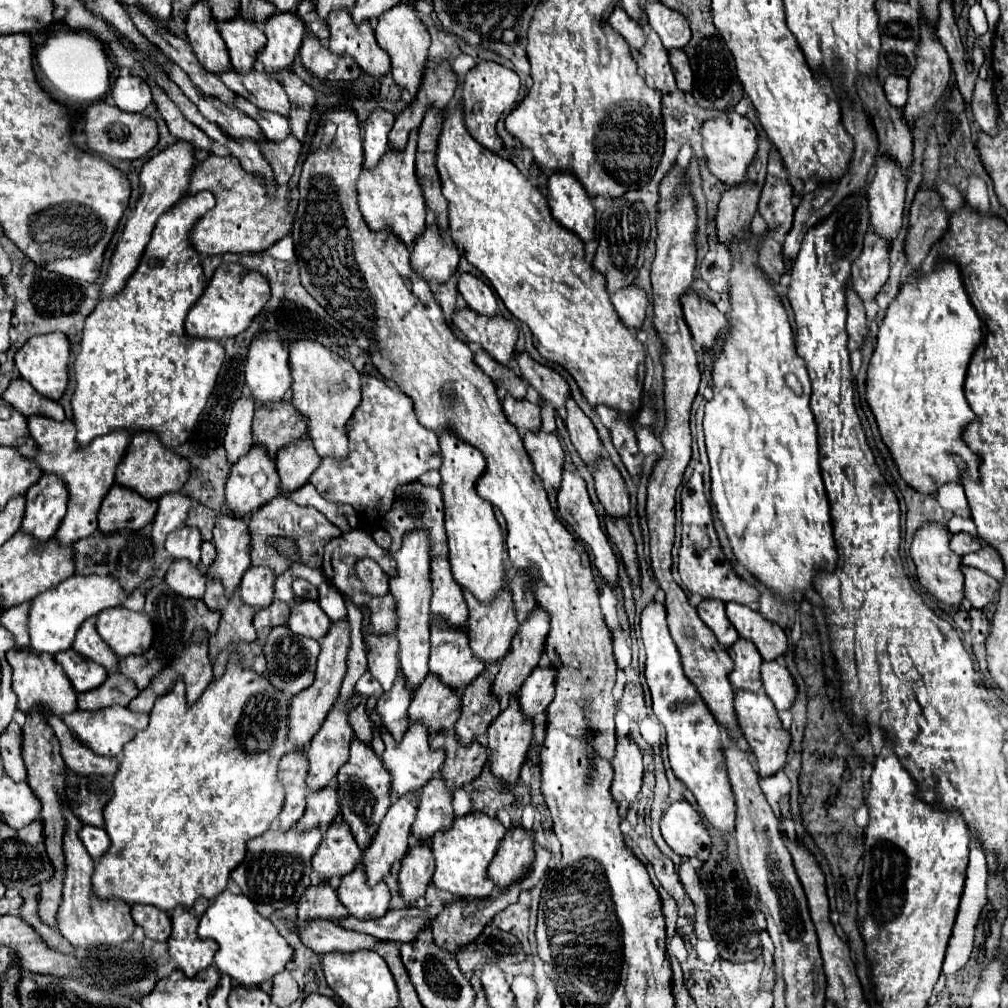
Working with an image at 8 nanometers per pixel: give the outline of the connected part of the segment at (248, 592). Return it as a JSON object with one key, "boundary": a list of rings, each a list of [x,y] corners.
{"boundary":[[[250,566],[240,582],[242,602],[252,606],[254,610],[262,610],[270,606],[274,600],[274,574],[264,566]]]}

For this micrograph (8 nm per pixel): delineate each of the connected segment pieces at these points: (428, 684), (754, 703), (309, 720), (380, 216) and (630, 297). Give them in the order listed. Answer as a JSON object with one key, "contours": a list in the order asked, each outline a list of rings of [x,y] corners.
{"contours":[[[[428,674],[422,686],[414,692],[408,708],[410,722],[422,722],[430,732],[452,730],[460,714],[460,696],[448,686],[442,686],[438,678]]],[[[736,690],[736,698],[734,698],[734,710],[736,710],[736,718],[738,718],[738,728],[742,732],[742,736],[746,738],[750,752],[756,758],[756,768],[760,778],[772,776],[774,772],[778,772],[784,762],[786,762],[786,752],[790,746],[790,732],[782,728],[782,722],[776,714],[774,704],[770,702],[770,698],[764,692],[748,692],[748,690]]],[[[342,620],[338,624],[332,624],[328,634],[322,638],[322,652],[318,656],[318,666],[316,666],[316,680],[310,688],[302,690],[298,696],[292,698],[290,704],[290,714],[288,714],[288,748],[304,752],[314,738],[314,734],[322,728],[322,722],[326,720],[328,712],[338,700],[338,690],[342,684],[342,678],[346,674],[346,654],[348,654],[348,644],[350,644],[350,632],[348,632],[348,622]]],[[[418,130],[410,132],[408,146],[402,154],[388,152],[374,170],[362,170],[358,180],[358,194],[360,194],[358,204],[368,226],[376,232],[380,230],[392,232],[408,248],[412,248],[412,242],[416,242],[426,228],[426,206],[424,206],[422,190],[418,186],[418,178],[414,174],[416,134]]],[[[634,284],[624,288],[624,290],[618,290],[610,296],[620,320],[624,322],[624,326],[628,328],[634,328],[634,330],[640,330],[642,324],[644,324],[644,318],[646,318],[646,294],[636,288]]]]}

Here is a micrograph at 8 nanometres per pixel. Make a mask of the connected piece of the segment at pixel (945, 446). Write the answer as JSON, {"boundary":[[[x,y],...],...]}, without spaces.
{"boundary":[[[938,258],[928,274],[914,272],[908,276],[880,324],[866,376],[866,400],[876,416],[882,440],[898,464],[900,476],[922,494],[934,494],[946,482],[960,482],[964,468],[970,470],[972,478],[978,478],[978,458],[962,438],[964,428],[974,422],[974,412],[964,398],[962,386],[970,358],[982,338],[982,322],[966,294],[958,264],[948,258]]]}

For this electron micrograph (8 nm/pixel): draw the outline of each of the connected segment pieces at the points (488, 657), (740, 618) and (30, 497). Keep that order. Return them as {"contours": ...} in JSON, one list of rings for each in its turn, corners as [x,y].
{"contours":[[[[504,586],[502,594],[498,594],[498,598],[492,604],[482,604],[478,602],[470,592],[464,592],[468,610],[470,610],[470,618],[468,618],[468,638],[470,638],[470,650],[472,654],[484,664],[500,664],[502,658],[506,658],[506,654],[510,652],[510,642],[518,630],[518,622],[514,616],[514,608],[512,608],[512,598],[508,592],[508,586]]],[[[728,602],[726,616],[736,628],[736,632],[740,634],[740,638],[746,638],[756,644],[764,660],[776,660],[778,656],[786,652],[784,630],[778,624],[762,618],[756,610],[736,604],[736,602]]],[[[42,476],[26,492],[26,512],[22,518],[22,532],[30,534],[36,544],[54,538],[66,514],[66,488],[54,476]]]]}

